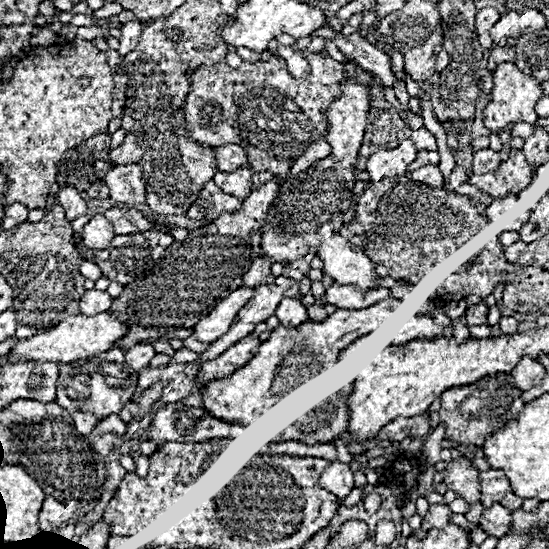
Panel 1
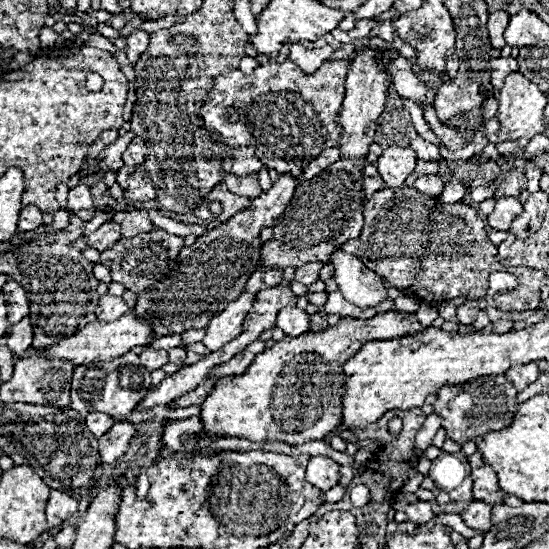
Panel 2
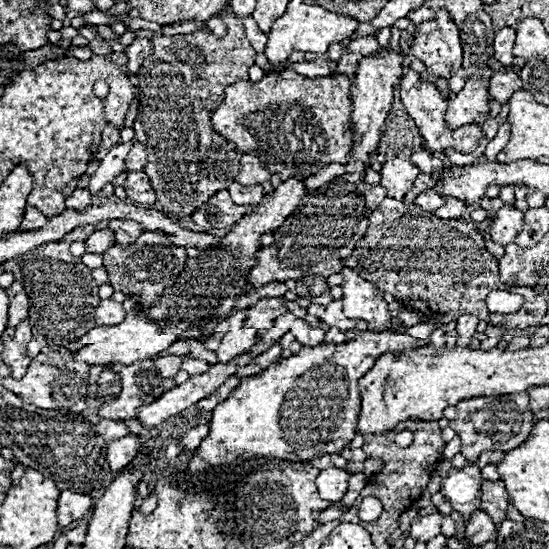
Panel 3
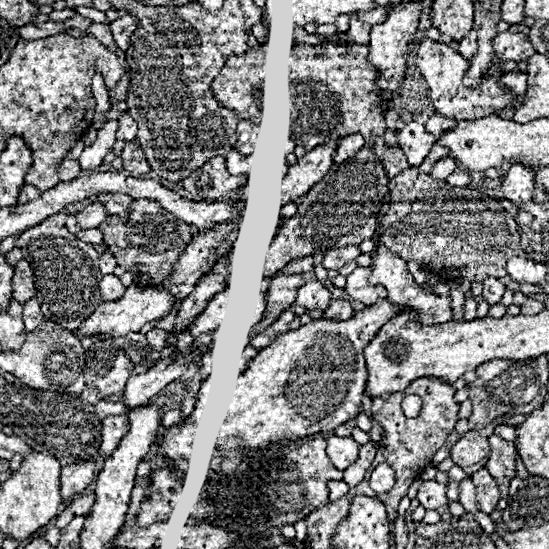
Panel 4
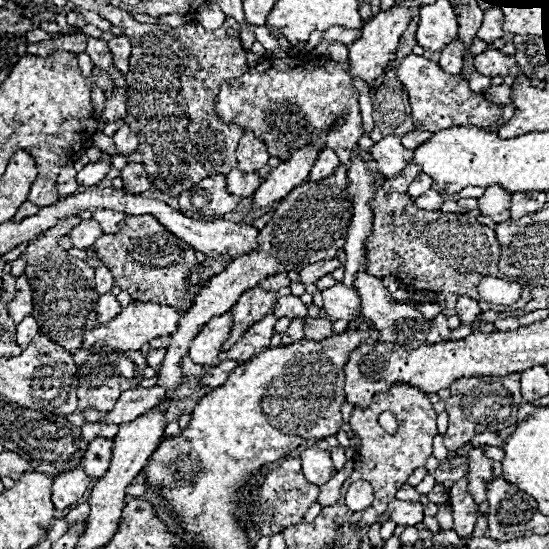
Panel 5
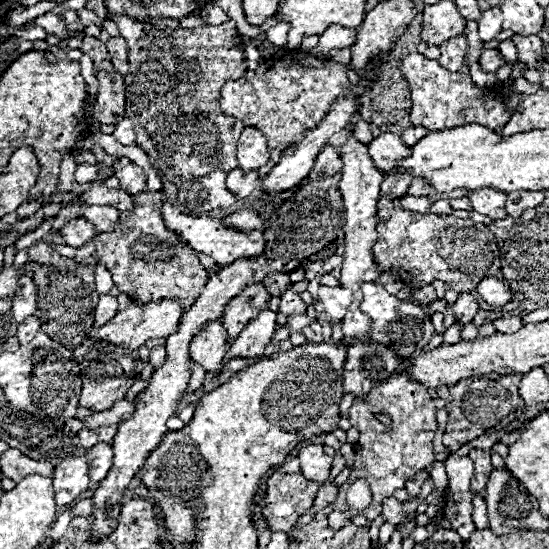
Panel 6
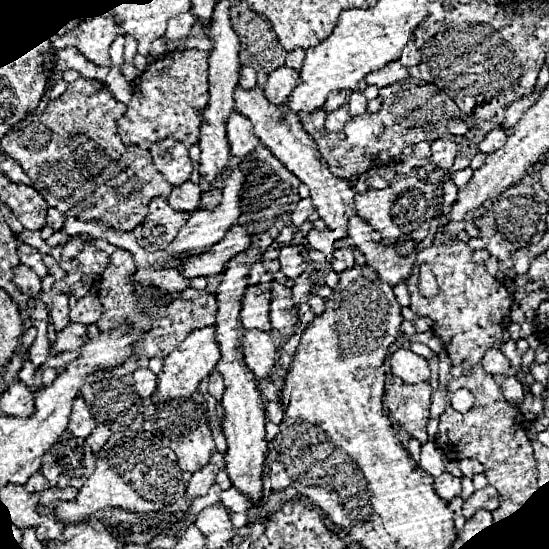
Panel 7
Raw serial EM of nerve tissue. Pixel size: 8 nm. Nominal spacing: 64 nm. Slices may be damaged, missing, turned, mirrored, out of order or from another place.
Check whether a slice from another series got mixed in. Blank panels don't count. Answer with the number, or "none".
none

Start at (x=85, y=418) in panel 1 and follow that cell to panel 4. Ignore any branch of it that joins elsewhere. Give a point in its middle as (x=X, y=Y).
(x=104, y=409)

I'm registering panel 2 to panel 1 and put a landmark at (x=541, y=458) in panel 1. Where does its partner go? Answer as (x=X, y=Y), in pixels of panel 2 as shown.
(x=531, y=457)

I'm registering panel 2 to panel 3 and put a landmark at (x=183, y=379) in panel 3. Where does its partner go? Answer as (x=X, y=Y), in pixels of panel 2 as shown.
(x=169, y=371)

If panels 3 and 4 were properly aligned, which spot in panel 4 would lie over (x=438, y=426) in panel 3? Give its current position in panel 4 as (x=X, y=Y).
(x=449, y=393)

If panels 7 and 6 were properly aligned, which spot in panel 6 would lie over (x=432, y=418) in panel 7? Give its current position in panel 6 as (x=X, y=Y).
(x=301, y=515)

